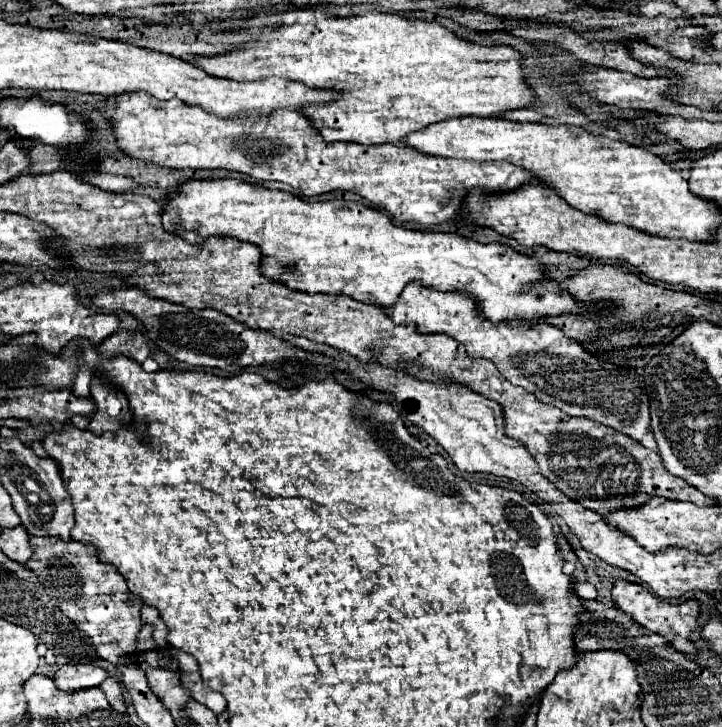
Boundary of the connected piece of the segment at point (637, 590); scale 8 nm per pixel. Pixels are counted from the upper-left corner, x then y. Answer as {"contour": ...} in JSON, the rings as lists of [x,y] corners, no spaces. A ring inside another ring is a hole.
{"contour":[[[618,579],[612,587],[612,599],[616,603],[616,607],[620,611],[624,611],[626,615],[630,615],[632,619],[636,619],[640,625],[644,625],[646,629],[658,633],[658,635],[664,635],[666,639],[672,639],[676,635],[680,637],[690,637],[692,629],[696,627],[696,619],[698,619],[698,609],[700,609],[700,603],[696,599],[688,599],[684,603],[668,603],[656,595],[652,595],[646,587],[638,585],[638,583],[630,583],[630,581],[624,581],[624,579]]]}

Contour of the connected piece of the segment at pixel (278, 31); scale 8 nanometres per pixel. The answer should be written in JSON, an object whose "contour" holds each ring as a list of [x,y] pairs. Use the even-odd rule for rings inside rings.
{"contour":[[[288,9],[284,13],[270,13],[270,19],[264,27],[262,37],[250,47],[250,49],[238,49],[230,55],[222,55],[222,57],[204,57],[200,61],[196,61],[194,65],[204,69],[208,75],[214,77],[228,77],[234,81],[260,81],[260,79],[268,79],[268,77],[280,77],[280,79],[290,79],[290,81],[300,81],[308,87],[314,89],[340,89],[344,91],[344,95],[338,101],[326,103],[326,105],[316,105],[316,107],[304,107],[302,113],[308,115],[312,119],[312,125],[322,133],[322,137],[326,141],[354,141],[354,143],[362,143],[362,145],[382,145],[382,143],[402,143],[410,133],[426,129],[432,123],[444,121],[444,119],[452,119],[452,117],[468,117],[468,115],[476,115],[476,117],[500,117],[506,111],[514,111],[514,109],[526,109],[530,105],[534,105],[538,101],[534,89],[530,87],[530,83],[524,77],[522,71],[522,61],[524,55],[520,51],[516,51],[510,45],[478,45],[466,39],[456,37],[450,29],[446,29],[444,25],[436,23],[436,21],[424,21],[424,19],[406,19],[402,15],[396,13],[378,13],[378,11],[370,11],[364,15],[354,15],[354,17],[334,17],[322,11],[308,11],[308,9]]]}

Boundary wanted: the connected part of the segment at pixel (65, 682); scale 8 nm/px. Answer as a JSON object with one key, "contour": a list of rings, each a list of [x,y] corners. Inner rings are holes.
{"contour":[[[66,663],[60,665],[54,683],[62,691],[78,691],[88,687],[98,687],[108,677],[106,669],[90,665],[90,663]]]}

